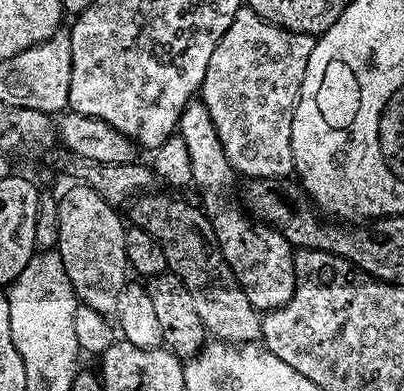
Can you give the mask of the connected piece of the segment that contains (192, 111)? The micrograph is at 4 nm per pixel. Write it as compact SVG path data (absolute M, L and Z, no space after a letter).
M203 101L186 105L180 117L178 134L182 141L186 141L186 149L190 149L192 187L200 190L202 210L211 219L220 251L226 257L250 305L254 305L261 313L286 305L296 288L294 248L286 241L286 237L279 235L273 227L265 227L263 223L249 217L241 204L232 200L232 186L238 180L238 173L230 165L222 143L218 141L214 121L210 121L210 113Z

